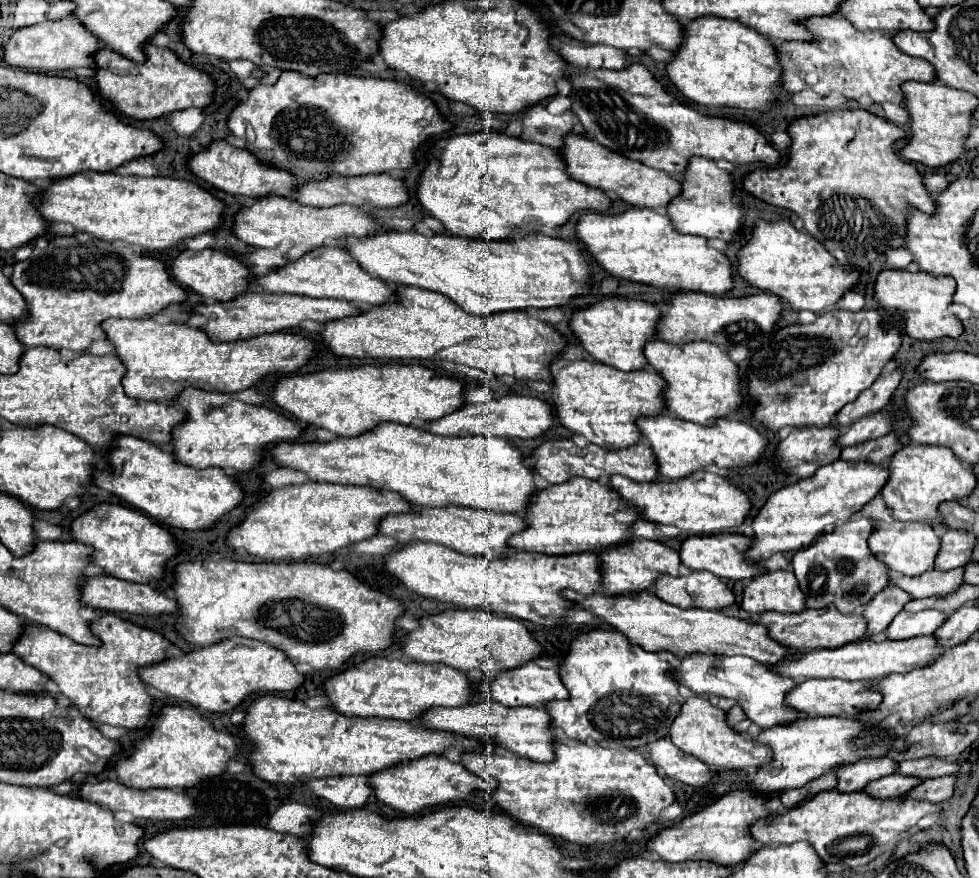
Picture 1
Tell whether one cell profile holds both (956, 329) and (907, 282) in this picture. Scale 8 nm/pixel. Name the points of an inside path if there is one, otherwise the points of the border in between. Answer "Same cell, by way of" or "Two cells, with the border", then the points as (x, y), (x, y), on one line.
Same cell, by way of (941, 324), (926, 304)

